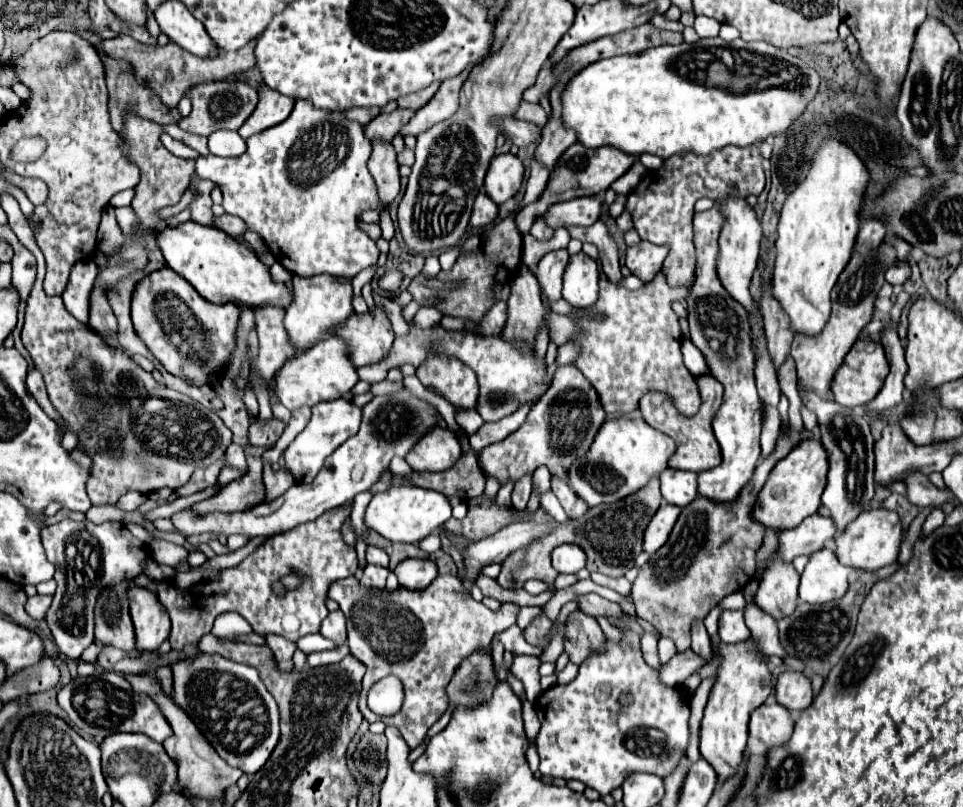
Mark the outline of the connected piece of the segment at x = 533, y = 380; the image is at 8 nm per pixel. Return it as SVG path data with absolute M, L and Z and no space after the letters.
M412 321L410 325L410 333L404 337L396 337L392 349L388 351L388 355L372 365L366 367L358 367L358 377L368 381L368 383L376 383L386 379L386 373L392 367L404 365L404 363L412 363L414 367L418 367L420 363L424 363L424 359L428 359L430 351L442 353L442 355L450 355L460 359L464 365L468 365L476 377L478 377L478 401L476 401L476 411L480 413L480 417L484 421L500 421L506 415L512 415L520 405L532 401L532 395L544 395L548 389L548 379L546 379L546 363L536 359L536 351L534 347L516 347L514 343L508 343L502 335L502 331L498 335L482 335L478 331L444 331L442 327L434 325L430 329L420 329L416 327Z

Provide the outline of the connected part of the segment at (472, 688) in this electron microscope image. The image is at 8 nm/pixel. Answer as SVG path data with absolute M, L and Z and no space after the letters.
M476 649L474 653L468 655L468 659L462 659L460 665L456 667L446 691L448 691L448 703L454 703L456 707L474 707L478 703L484 703L492 697L492 691L498 685L498 673L494 669L492 653L490 649Z

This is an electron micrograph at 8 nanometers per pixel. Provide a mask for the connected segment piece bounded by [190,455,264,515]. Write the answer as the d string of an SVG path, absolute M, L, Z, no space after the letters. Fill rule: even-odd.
M246 455L246 461L250 463L250 471L244 477L228 483L226 487L220 487L220 491L214 497L194 503L190 509L196 515L208 515L212 511L234 513L234 511L244 511L248 505L264 501L262 457Z

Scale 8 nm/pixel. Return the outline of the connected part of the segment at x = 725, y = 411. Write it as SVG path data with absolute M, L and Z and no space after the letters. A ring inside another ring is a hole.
M718 205L694 213L694 247L696 247L696 275L692 289L686 297L690 341L702 351L710 373L722 383L724 399L714 415L712 429L722 451L722 463L698 475L698 491L708 499L730 503L736 499L740 489L750 481L754 467L760 459L760 425L762 425L762 403L754 385L754 351L750 347L750 323L748 311L736 303L716 273L718 259L718 233L724 223Z

